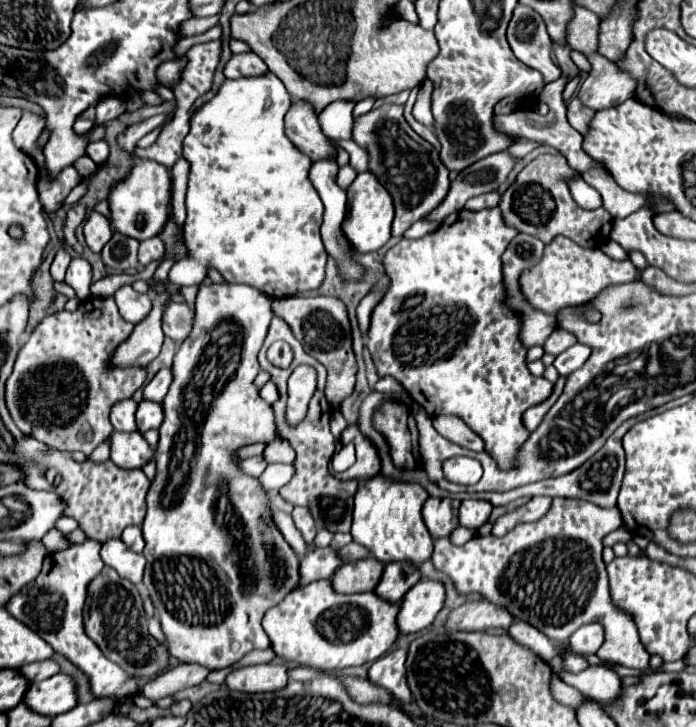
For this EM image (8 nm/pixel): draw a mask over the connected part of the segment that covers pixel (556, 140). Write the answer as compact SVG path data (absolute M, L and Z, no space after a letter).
M563 74L559 80L545 84L543 92L539 94L539 100L549 106L549 114L547 114L547 116L543 116L543 118L539 118L539 120L525 120L525 112L523 112L523 110L517 110L517 112L511 112L511 114L507 114L507 116L495 116L495 126L497 126L501 132L515 134L515 136L525 138L525 140L545 142L547 146L553 146L559 154L563 154L563 156L567 158L567 164L569 164L575 172L583 174L585 170L597 168L599 164L595 164L595 162L583 152L583 148L581 148L583 136L581 136L577 130L573 130L573 128L569 126L569 122L567 122L567 108L563 106L563 100L561 100L561 92L563 92L565 84L567 84L567 76Z

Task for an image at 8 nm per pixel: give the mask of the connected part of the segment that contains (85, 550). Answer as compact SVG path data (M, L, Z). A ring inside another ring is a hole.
M85 540L79 546L71 546L67 550L49 554L43 562L43 570L35 578L35 582L23 592L17 592L7 604L7 612L13 618L19 618L31 630L35 630L45 642L53 646L57 654L67 656L75 666L79 666L91 682L91 690L95 696L131 696L137 692L137 682L127 676L117 664L107 660L97 644L83 630L83 604L87 598L87 584L103 570L103 560L99 556L101 542Z

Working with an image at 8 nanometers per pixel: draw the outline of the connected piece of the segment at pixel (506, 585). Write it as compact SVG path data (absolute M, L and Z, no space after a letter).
M555 498L551 510L533 524L517 524L507 536L497 538L493 534L489 536L475 536L463 546L455 546L449 542L449 538L435 540L435 552L433 552L433 564L435 568L447 572L451 580L455 582L457 590L461 594L477 592L483 598L503 606L507 612L511 612L517 620L525 620L533 624L537 630L541 630L549 640L567 642L569 636L583 624L589 622L601 622L605 628L604 642L596 655L609 662L619 662L621 666L649 668L649 652L643 648L637 626L633 622L633 616L615 608L609 594L609 580L607 570L603 562L603 538L617 530L623 524L621 512L617 508L599 508L587 500L577 498Z

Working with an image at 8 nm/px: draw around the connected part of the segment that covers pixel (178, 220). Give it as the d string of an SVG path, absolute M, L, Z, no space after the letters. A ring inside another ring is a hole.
M181 158L173 168L171 168L173 195L171 204L173 207L173 220L181 232L183 222L185 222L185 197L187 192L187 180L189 176L189 162Z

